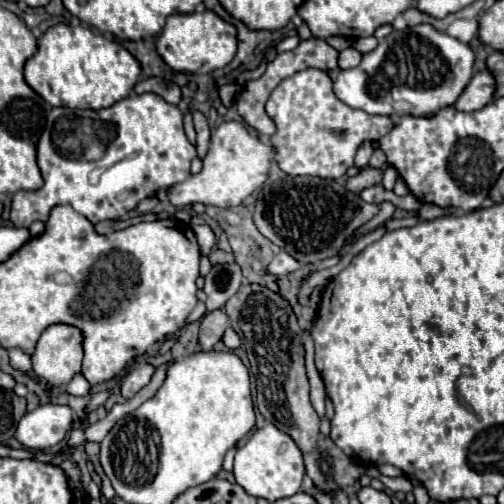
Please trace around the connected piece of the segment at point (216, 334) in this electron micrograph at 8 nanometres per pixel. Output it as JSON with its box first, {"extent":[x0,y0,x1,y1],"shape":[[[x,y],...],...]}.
{"extent":[198,311,228,351],"shape":[[[212,311],[212,313],[206,313],[202,317],[202,323],[200,323],[200,335],[198,335],[198,341],[200,345],[210,351],[224,335],[224,329],[228,327],[228,319],[226,319],[226,313],[224,311]]]}

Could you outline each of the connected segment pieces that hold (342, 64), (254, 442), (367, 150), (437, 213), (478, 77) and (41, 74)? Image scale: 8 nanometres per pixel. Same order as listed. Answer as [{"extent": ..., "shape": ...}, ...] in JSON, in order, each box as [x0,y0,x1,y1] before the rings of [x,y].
[{"extent":[338,47,362,69],"shape":[[[348,47],[348,49],[344,49],[344,51],[340,53],[340,57],[338,57],[338,67],[340,67],[340,69],[352,69],[352,67],[358,67],[360,61],[362,61],[362,53],[356,51],[354,47]]]},{"extent":[234,423,304,503],"shape":[[[272,423],[258,429],[244,445],[238,447],[234,457],[234,477],[236,483],[252,497],[264,497],[274,503],[278,499],[290,497],[300,491],[304,479],[304,463],[302,453],[296,443],[282,431],[278,431]]]},{"extent":[356,141,374,167],"shape":[[[364,141],[360,147],[358,147],[358,151],[356,151],[356,167],[368,167],[368,161],[370,161],[370,157],[372,157],[372,151],[374,151],[374,145],[372,145],[372,141]]]},{"extent":[419,203,445,220],"shape":[[[424,203],[419,210],[419,217],[423,220],[433,220],[445,214],[445,210],[432,205],[432,203]]]},{"extent":[454,69,496,111],"shape":[[[488,69],[478,71],[454,107],[460,111],[478,111],[494,99],[494,91],[496,91],[494,75]]]},{"extent":[24,23,140,109],"shape":[[[64,23],[50,27],[38,39],[38,51],[24,65],[26,83],[52,107],[104,109],[132,91],[140,77],[140,63],[116,41],[86,27],[72,29]]]}]

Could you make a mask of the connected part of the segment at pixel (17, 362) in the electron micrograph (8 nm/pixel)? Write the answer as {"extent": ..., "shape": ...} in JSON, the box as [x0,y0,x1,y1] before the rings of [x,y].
{"extent":[8,347,32,371],"shape":[[[14,347],[8,351],[10,355],[10,363],[22,371],[32,371],[32,365],[30,365],[30,355],[24,353],[20,347]]]}

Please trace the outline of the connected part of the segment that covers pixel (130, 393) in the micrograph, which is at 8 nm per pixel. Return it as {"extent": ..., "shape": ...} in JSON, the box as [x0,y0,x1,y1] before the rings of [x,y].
{"extent":[120,365,154,399],"shape":[[[142,365],[142,367],[136,367],[134,371],[130,371],[124,381],[122,381],[122,387],[120,387],[120,393],[124,399],[132,399],[144,385],[150,383],[150,377],[154,373],[154,367],[152,365]]]}

